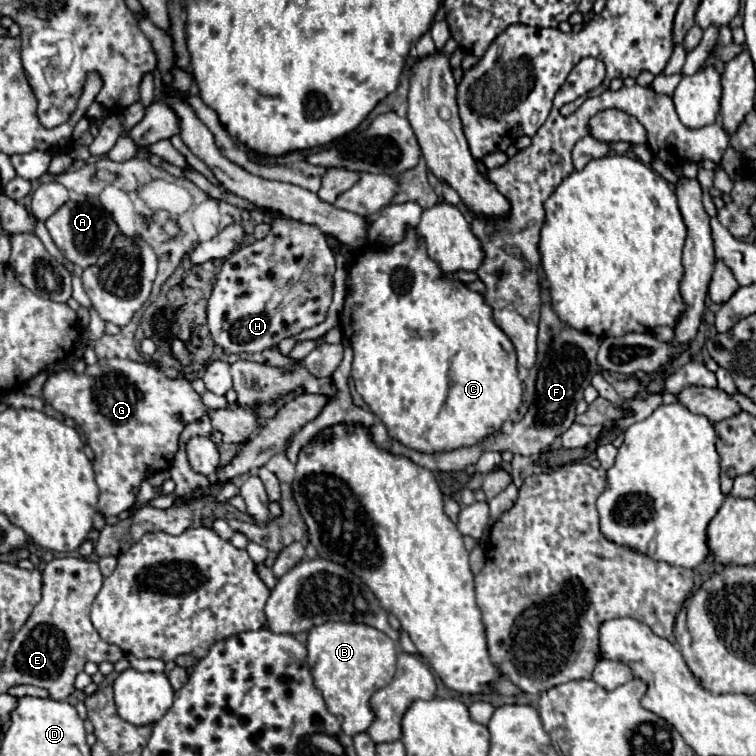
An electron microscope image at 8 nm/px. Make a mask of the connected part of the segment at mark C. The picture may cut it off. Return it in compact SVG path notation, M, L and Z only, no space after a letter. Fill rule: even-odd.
M408 228L406 238L392 246L392 248L366 248L360 252L356 262L350 266L348 272L348 286L350 292L346 294L344 310L340 316L340 326L344 336L350 340L354 350L354 362L352 362L352 378L356 382L356 392L362 396L362 400L370 406L370 410L380 418L380 422L388 428L388 434L402 444L418 450L418 452L450 452L464 446L474 446L478 440L494 434L500 430L500 426L510 418L514 410L518 410L522 402L522 386L516 370L516 350L512 348L512 342L492 320L492 308L484 304L484 298L478 292L468 290L462 282L450 282L442 278L442 272L434 260L428 258L424 242L416 240L416 234L412 228Z

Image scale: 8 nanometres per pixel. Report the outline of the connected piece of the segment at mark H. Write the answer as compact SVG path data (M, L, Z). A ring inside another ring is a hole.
M274 218L272 230L264 240L234 250L214 284L208 300L208 328L214 342L234 354L240 352L262 352L280 344L280 340L294 336L306 328L320 324L326 318L326 310L332 302L332 276L334 276L334 254L326 244L324 234L310 224L300 224L290 218Z

